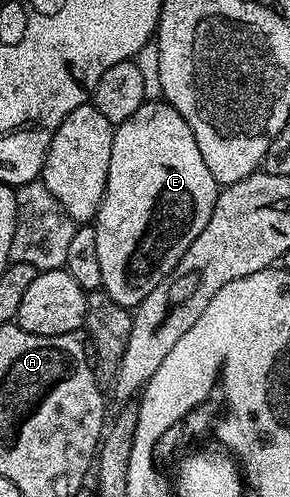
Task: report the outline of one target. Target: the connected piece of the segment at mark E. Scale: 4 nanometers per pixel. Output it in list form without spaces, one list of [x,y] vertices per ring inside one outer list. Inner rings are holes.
[[[164,99],[146,100],[127,122],[116,125],[111,142],[111,166],[107,166],[107,186],[92,225],[95,251],[99,253],[99,271],[103,274],[103,291],[119,302],[119,306],[136,310],[143,298],[173,273],[179,258],[183,258],[191,242],[199,238],[203,226],[207,226],[211,218],[211,210],[215,210],[218,191],[217,179],[211,170],[207,170],[203,154],[199,154],[191,126],[175,106],[166,104]]]

